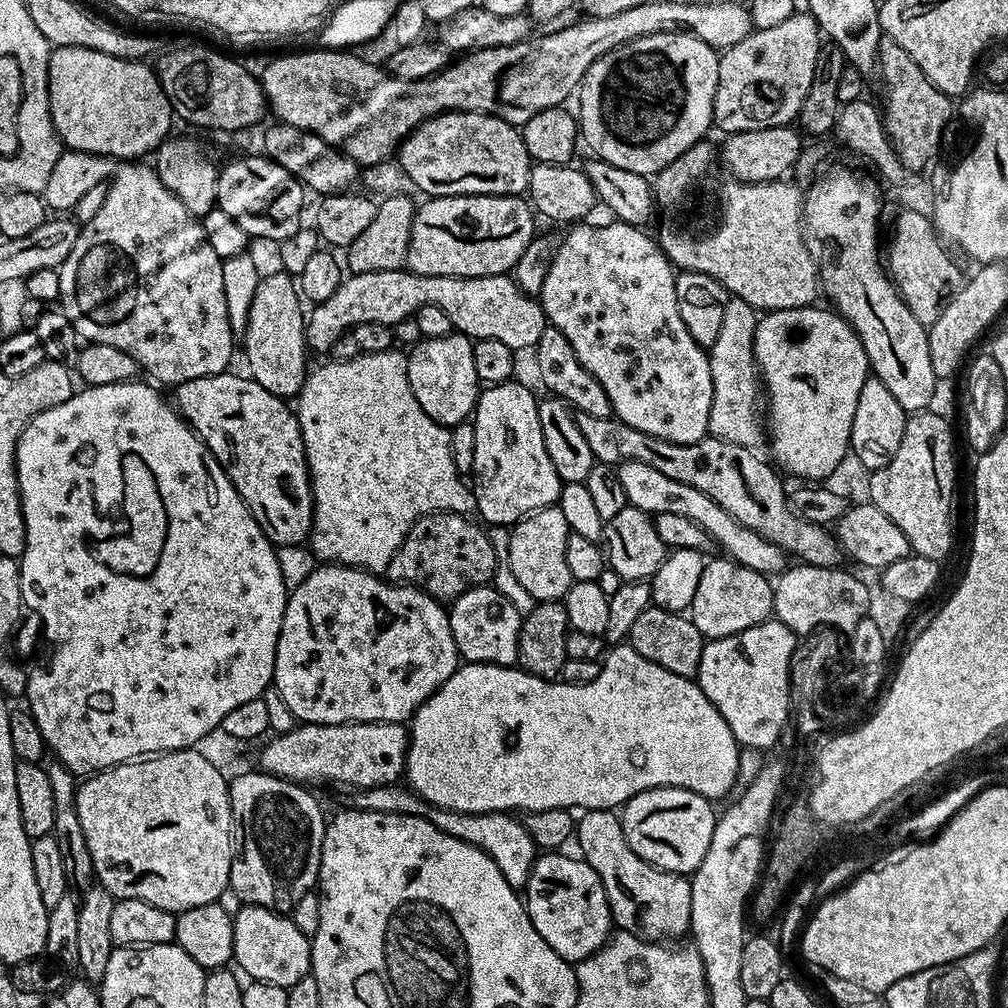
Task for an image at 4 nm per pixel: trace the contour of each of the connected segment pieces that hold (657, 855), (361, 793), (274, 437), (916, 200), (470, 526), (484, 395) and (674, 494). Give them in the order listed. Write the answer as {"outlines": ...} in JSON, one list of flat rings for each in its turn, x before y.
{"outlines":[[[651,788,623,805,620,825,630,850,654,867,692,874,706,856,717,819,713,801,685,788]],[[399,783,383,784,377,788,358,788,351,793,351,807,359,808,365,812,401,812,404,816,423,816,426,817,434,826,438,826,438,830,442,830,446,834,450,834,454,838,464,840,467,844,473,844,475,848,481,848,490,859,498,866,498,870,502,870,502,874,506,878,506,882,510,882,510,886,520,890,527,885,528,875,532,872,532,863,536,860,538,849,534,841,530,838,530,834,524,828,523,823,519,819,515,820,515,815,507,812,455,812,449,808,433,808,427,802,420,799,411,787,403,786,400,788]],[[229,370,206,378,190,378,190,382,175,385,174,407,212,451,266,538,276,546,303,545,312,530,313,503,312,480,308,477,308,459,304,453,300,423,295,411,289,405,287,408,281,397,270,394,270,390,258,386,258,382,247,375,235,376,234,372]],[[866,98,844,104,840,109,839,118,836,120,834,136,850,150,872,160,873,166,882,174,883,178,894,190,895,198,902,204,905,211,927,213,936,201,936,188,933,187,927,175,910,172,903,167,897,158,893,146,888,142,883,126,883,117,879,107,867,101]],[[431,512,418,518,406,534,402,546,398,546,394,558,390,558,387,579,393,584,409,584,411,588,421,588,441,602,456,600,471,588,485,587,495,577,498,567,496,547,490,542,487,531,475,519,468,519,472,518,459,512]],[[516,383,485,387,476,397,476,411,471,421,474,426,474,466,470,473,470,484,476,497,475,511,480,512,479,519,488,526,514,526,533,512,553,507,562,487,562,481,554,470,554,462,550,462,550,454,546,454,546,442,542,442,538,396,526,385]],[[627,460,615,465,615,469,622,482,622,490,626,490,626,498,631,507,649,513,653,517,658,514,682,514,684,518,690,518,690,522,706,530,706,534,711,536,719,547,721,544,728,551,725,553,736,563,765,574,779,574,784,571,786,553,778,546,774,546,774,542,766,542,762,534,754,534,754,530,742,526,738,518,726,514,726,510,722,510,722,506,718,506,714,498,702,494,702,490,694,490,694,486,686,486,686,482,677,482,675,478,654,470,654,466,646,466,646,462]]]}

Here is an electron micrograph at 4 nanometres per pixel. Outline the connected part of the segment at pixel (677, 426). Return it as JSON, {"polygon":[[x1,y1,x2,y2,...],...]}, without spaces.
{"polygon":[[576,222,567,229,568,232,562,236,558,250,554,254,554,258,550,262,550,272,546,274,546,282,542,286,540,295,538,297,540,304,544,308,544,314,548,318,549,325,558,330,562,330,562,334,566,334,566,338,570,341,570,346,574,346,574,354,578,354,578,362,582,362,582,366,586,366,586,370,590,370,590,374,594,374,594,378,598,378,598,382,602,382,602,390,606,390,606,396,610,398,612,406,612,415,617,420,626,422,626,426,634,426,634,430,642,430,642,434,654,434,654,438,662,438,666,442,674,442,675,444,693,444,699,440,704,439,709,435,708,423,710,422,710,406,714,398,714,382,710,374,710,362,708,361,708,352,698,342,694,342,694,338,690,338,690,330,686,330,686,322,682,322,682,314,678,314,678,294,674,294,674,282,676,281,676,272,671,260,668,259,655,239,652,240,644,233,643,227,635,224,626,224,623,222,611,222,612,224,588,224,592,222]]}

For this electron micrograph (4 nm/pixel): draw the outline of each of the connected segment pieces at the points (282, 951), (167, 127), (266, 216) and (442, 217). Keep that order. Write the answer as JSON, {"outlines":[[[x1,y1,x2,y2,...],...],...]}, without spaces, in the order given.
{"outlines":[[[257,904,240,906,240,909,235,909,234,919,232,921,232,925,234,926,234,950,232,951,232,954,234,957,235,967,239,969,241,973,244,971,246,974,245,977,247,977,248,980,261,980,262,982,270,982,274,986,282,986,283,988,287,989,290,986,294,986,294,982,298,982,298,978,309,975,312,966,312,946,309,937,307,935,304,937,303,930,300,929,294,921,287,920,287,918,284,916,287,915,281,914,279,911,270,908,260,908]],[[66,46,49,51,48,105,65,149,111,156,121,162,155,153,173,131,174,113,155,71,147,63,114,58,98,50]],[[257,154,257,156,248,156,245,160,232,160,225,168,223,165,219,173,216,207,226,210,226,214,230,214,230,218,234,218,234,222,238,222,238,226,242,226,242,230,246,230,250,238,256,239,257,236,260,240,279,242,290,238,290,234,294,234,302,227,300,215,304,212,306,189,296,177,290,175,282,166,269,160,267,156]],[[433,196,417,207,410,226,406,268,423,276,502,276,511,273,522,250,537,235,537,217,524,196]]]}

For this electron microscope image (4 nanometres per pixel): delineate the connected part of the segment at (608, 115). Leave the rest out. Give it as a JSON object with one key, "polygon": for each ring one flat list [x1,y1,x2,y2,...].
{"polygon":[[667,32,666,34,650,34,637,40,630,41,629,44,619,44,614,50,610,50,602,58,586,70,584,80,580,83,578,97,580,96,580,112,578,111,578,132,586,143,592,147,591,155,604,160,608,164,618,166,622,170,630,170,634,174,642,174,649,178,655,177,667,164,674,162,690,146,701,143,708,132,708,128,713,127,712,111,714,110,714,94,718,90,718,66,720,56,717,49,702,42,696,36,691,36,689,32]]}

